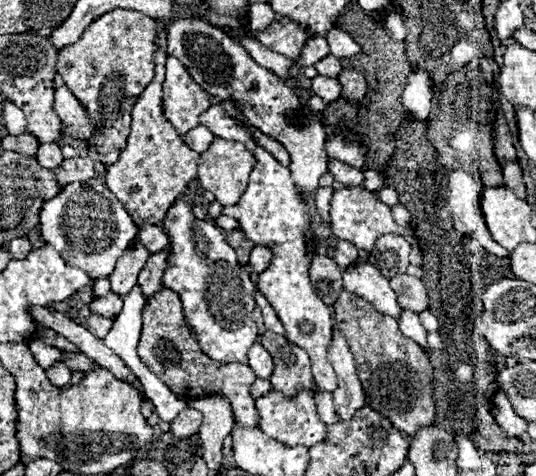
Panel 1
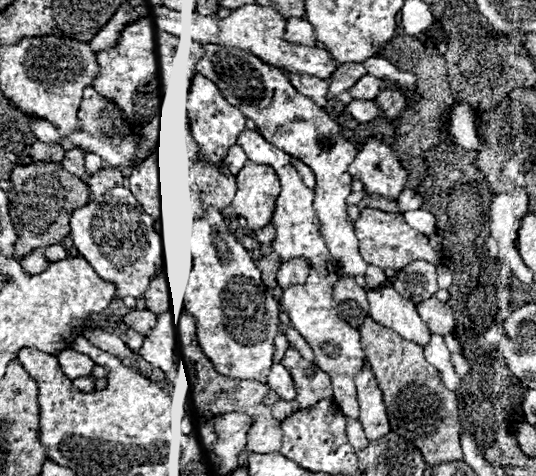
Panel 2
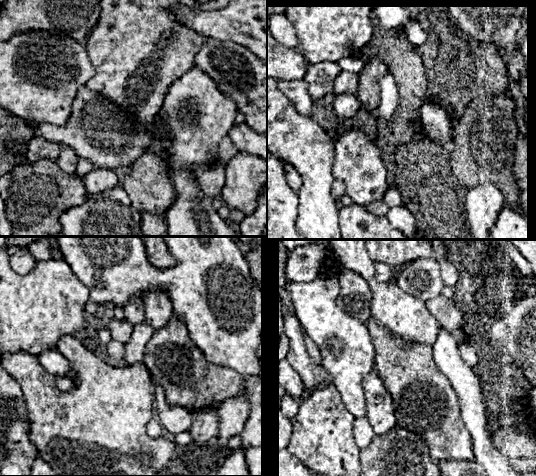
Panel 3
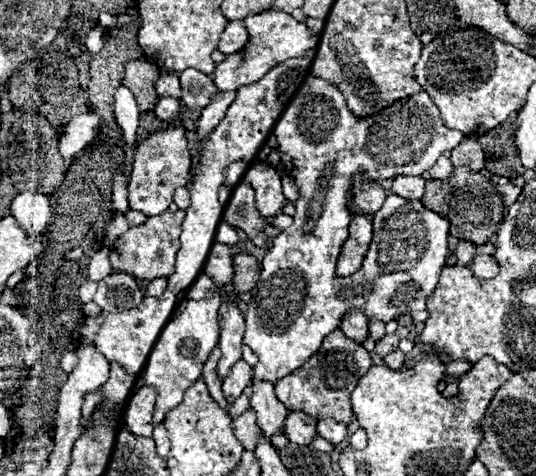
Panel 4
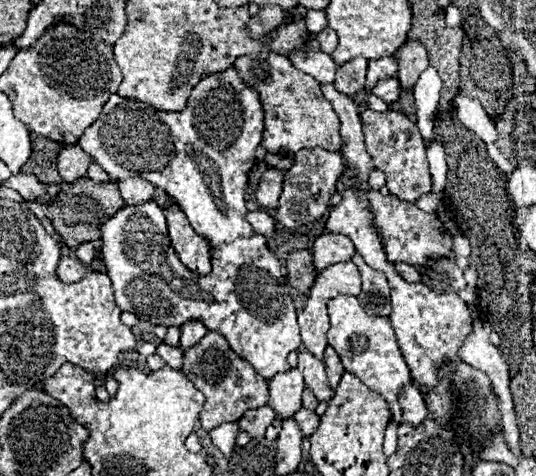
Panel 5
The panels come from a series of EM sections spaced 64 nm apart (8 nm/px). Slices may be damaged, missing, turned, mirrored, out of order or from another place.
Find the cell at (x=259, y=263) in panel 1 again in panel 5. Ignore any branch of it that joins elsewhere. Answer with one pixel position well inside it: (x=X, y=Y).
(x=329, y=248)

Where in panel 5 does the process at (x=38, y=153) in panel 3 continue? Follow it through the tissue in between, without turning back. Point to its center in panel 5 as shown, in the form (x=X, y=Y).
(x=73, y=164)

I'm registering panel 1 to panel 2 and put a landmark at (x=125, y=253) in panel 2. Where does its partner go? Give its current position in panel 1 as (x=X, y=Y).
(x=95, y=244)

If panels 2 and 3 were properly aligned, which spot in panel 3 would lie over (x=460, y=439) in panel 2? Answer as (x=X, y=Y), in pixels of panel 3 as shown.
(x=467, y=433)

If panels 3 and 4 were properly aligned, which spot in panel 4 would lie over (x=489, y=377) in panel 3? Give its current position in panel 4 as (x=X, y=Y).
(x=54, y=392)

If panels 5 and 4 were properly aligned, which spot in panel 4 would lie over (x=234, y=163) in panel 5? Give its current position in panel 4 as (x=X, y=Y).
(x=301, y=163)

